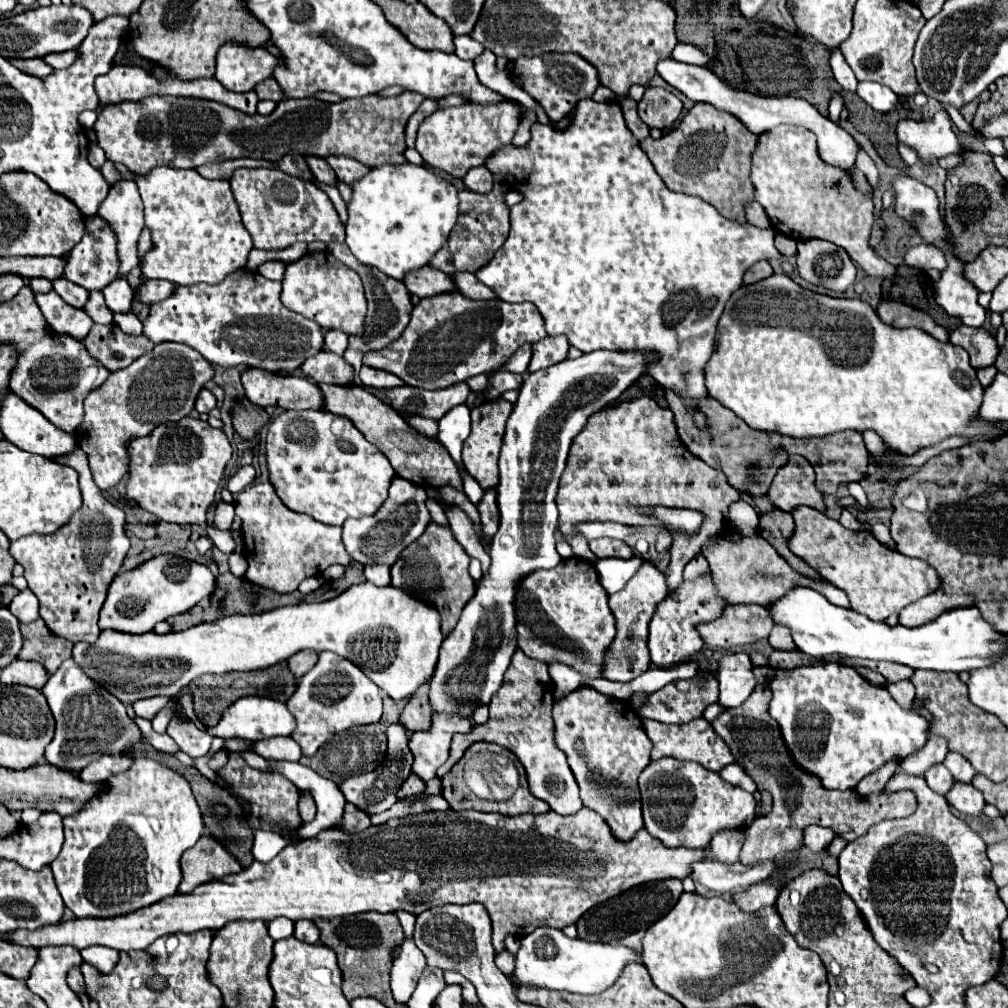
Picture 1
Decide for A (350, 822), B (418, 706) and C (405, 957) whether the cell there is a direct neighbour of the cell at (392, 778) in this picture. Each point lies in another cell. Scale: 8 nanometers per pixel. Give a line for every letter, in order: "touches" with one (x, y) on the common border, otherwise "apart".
A: touches (358, 808)
B: touches (404, 726)
C: apart

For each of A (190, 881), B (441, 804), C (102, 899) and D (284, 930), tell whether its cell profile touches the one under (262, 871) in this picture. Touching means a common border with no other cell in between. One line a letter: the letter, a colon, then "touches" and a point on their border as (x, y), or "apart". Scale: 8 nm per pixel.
A: touches (224, 876)
B: touches (428, 811)
C: touches (127, 913)
D: touches (280, 916)

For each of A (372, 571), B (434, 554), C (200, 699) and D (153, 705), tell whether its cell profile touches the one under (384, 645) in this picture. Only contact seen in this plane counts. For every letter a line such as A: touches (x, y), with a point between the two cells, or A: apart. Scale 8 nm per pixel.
A: touches (377, 585)
B: touches (423, 602)
C: touches (232, 672)
D: touches (141, 699)

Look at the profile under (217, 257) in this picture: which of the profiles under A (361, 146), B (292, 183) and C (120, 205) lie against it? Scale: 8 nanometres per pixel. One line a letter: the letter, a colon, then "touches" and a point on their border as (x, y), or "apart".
A: touches (165, 165)
B: touches (240, 213)
C: touches (141, 201)

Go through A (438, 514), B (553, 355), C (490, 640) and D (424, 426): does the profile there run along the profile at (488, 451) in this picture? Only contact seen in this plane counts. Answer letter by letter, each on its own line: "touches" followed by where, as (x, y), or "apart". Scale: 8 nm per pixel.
A: apart
B: apart
C: touches (501, 445)
D: apart

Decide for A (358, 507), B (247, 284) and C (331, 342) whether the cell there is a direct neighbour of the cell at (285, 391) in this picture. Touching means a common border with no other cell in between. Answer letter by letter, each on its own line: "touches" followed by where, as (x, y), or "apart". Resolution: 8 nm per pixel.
A: touches (304, 409)
B: touches (268, 371)
C: apart

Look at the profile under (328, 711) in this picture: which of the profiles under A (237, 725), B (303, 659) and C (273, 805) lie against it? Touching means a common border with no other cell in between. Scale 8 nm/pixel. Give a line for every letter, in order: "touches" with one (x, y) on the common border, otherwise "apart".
A: touches (293, 716)
B: touches (310, 668)
C: apart

